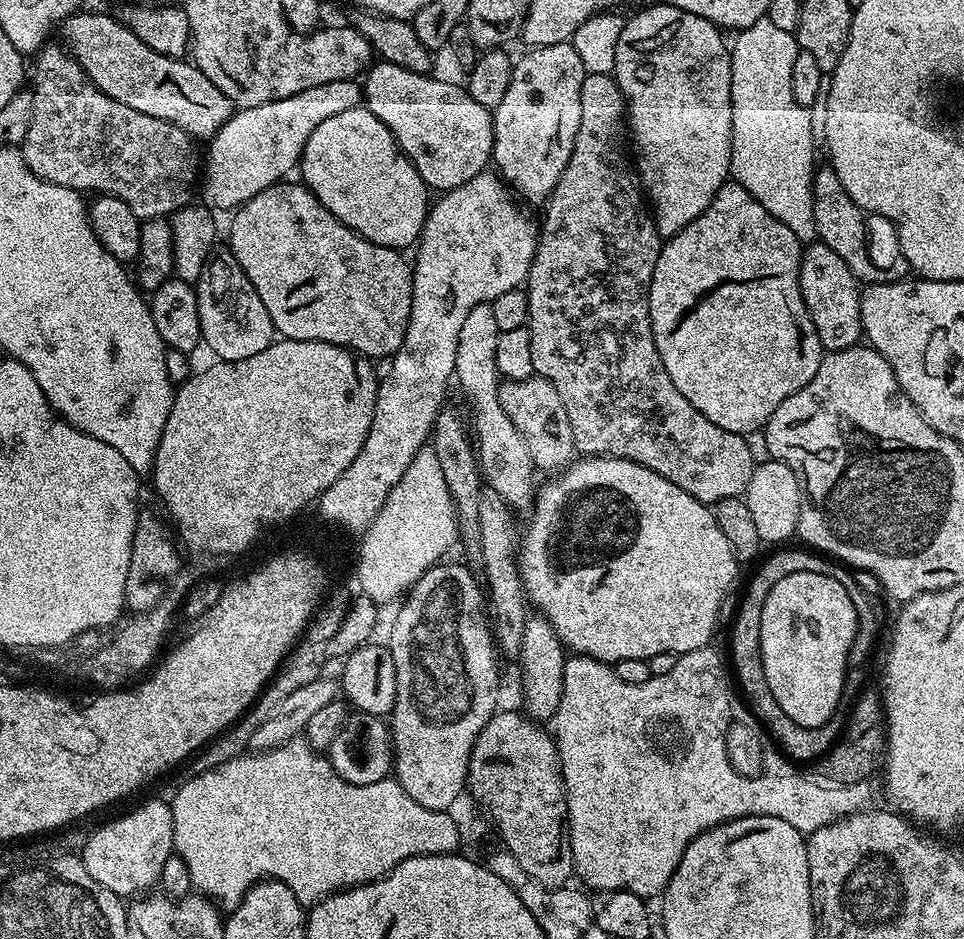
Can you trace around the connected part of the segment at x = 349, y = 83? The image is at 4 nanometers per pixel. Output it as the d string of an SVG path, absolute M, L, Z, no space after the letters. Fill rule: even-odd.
M335 79L290 98L271 100L262 106L235 111L215 133L209 144L206 168L202 170L201 203L208 209L234 210L261 193L270 185L279 183L291 169L297 167L305 144L314 132L334 114L352 110L363 101L363 87L355 79Z

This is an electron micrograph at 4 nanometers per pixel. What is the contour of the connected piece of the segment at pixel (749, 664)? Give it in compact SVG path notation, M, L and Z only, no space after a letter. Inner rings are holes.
M780 546L772 552L768 557L765 555L759 561L760 569L752 576L752 581L748 584L748 589L744 592L744 597L740 600L740 609L736 612L736 621L732 624L732 660L730 658L730 668L734 673L735 683L738 685L739 691L742 693L743 699L749 709L758 717L759 722L769 733L775 734L774 740L777 745L782 749L784 756L791 758L796 762L804 762L800 760L812 760L812 762L819 761L820 757L836 743L837 739L833 736L832 732L840 735L842 731L842 724L832 724L832 728L828 728L828 732L808 732L808 736L788 736L782 728L782 717L780 715L780 707L778 702L774 702L774 694L770 694L770 686L766 682L766 670L762 670L762 650L760 649L760 627L762 626L762 606L766 606L766 597L769 596L770 590L774 590L774 585L782 578L786 578L787 572L800 572L800 568L816 568L816 572L836 572L836 576L840 576L840 580L844 580L844 584L852 584L852 600L856 600L856 608L860 608L860 616L864 616L864 632L860 632L860 644L873 644L877 643L878 638L876 635L880 632L880 620L876 617L876 608L873 601L869 600L864 604L865 600L869 599L869 593L864 588L856 592L862 586L861 581L854 575L852 579L848 580L853 573L849 571L843 563L837 562L832 558L825 558L823 555L817 554L812 550L805 550L800 548L788 548L792 546Z

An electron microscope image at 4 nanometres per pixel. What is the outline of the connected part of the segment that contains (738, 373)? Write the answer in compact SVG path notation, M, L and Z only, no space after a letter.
M735 182L724 183L710 202L710 206L706 206L706 210L702 210L702 214L698 214L698 218L694 218L690 226L678 230L678 234L667 237L661 243L658 262L654 266L654 274L648 291L648 313L656 349L662 358L662 366L666 374L670 374L670 382L678 386L682 398L686 398L686 402L690 402L690 406L694 406L698 414L706 414L706 418L710 418L714 426L722 426L722 430L741 434L761 431L768 423L770 414L774 414L774 410L778 410L778 406L786 402L790 394L802 390L802 386L806 386L806 382L810 382L810 378L818 374L822 349L818 342L818 334L814 330L814 322L806 310L806 302L802 302L801 251L802 242L794 234L794 230L782 226L782 222L778 222L778 218L774 218L774 214L770 214L766 206L762 206L762 202L758 202L742 185Z

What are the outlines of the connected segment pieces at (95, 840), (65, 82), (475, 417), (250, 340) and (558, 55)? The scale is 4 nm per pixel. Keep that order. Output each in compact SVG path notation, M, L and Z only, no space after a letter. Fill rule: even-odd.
M165 799L148 800L133 812L94 829L84 844L82 859L94 882L102 882L115 896L134 898L159 885L162 868L173 854L174 818L172 805Z
M45 43L40 49L36 60L36 88L31 89L34 98L34 118L30 118L30 131L26 133L26 138L22 145L24 154L24 162L28 169L32 172L33 177L37 180L49 180L52 184L58 186L66 186L67 188L75 188L81 194L88 194L93 188L93 193L113 196L122 202L126 202L126 206L130 206L130 210L141 222L146 220L155 220L157 218L171 217L173 212L179 208L184 208L188 204L193 203L192 183L197 183L198 166L196 170L196 148L193 137L187 136L185 132L178 126L174 126L170 122L162 122L162 118L150 118L146 114L142 114L142 110L130 110L130 106L126 106L122 102L114 102L114 98L110 98L106 94L102 94L102 90L98 90L98 86L94 86L94 82L90 82L88 75L82 70L82 66L78 66L78 62L72 56L71 52L65 50L59 43Z
M479 304L470 310L465 318L462 330L458 334L458 354L456 355L455 383L460 383L468 404L472 407L470 416L470 432L474 437L474 449L483 479L513 509L531 509L538 491L537 469L530 458L530 450L526 450L526 442L522 434L506 418L502 404L498 398L498 373L496 370L496 351L500 331L494 322L494 310L491 304Z
M230 252L218 256L205 265L195 285L201 341L219 361L241 361L268 348L275 341L276 331L262 298L237 260Z
M570 42L532 48L520 61L513 63L510 86L506 86L506 95L492 112L494 142L491 163L517 197L547 201L558 178L562 178L562 170L566 170L570 162L574 138L578 138L578 126L582 122L582 82L585 75L582 58L578 58Z

